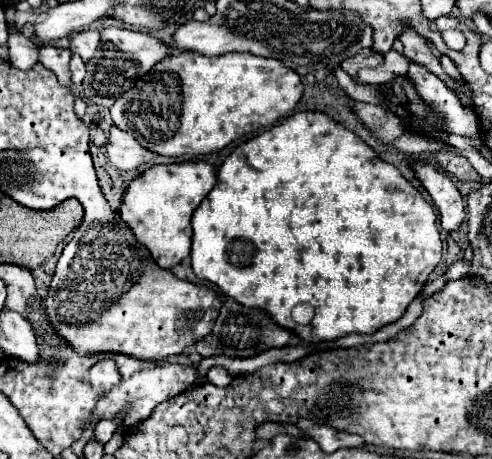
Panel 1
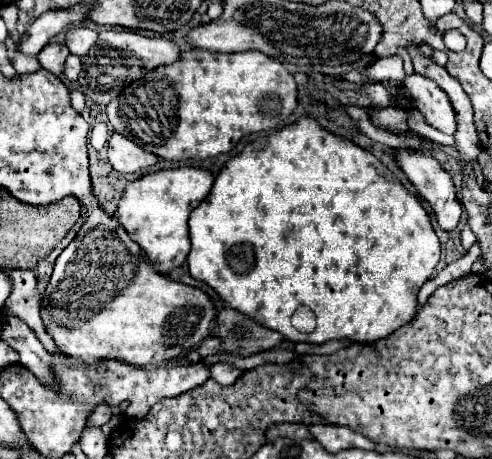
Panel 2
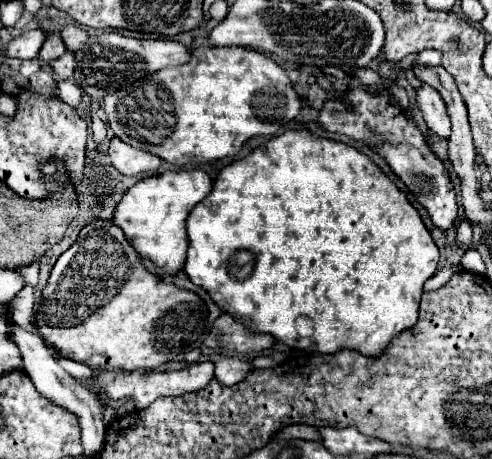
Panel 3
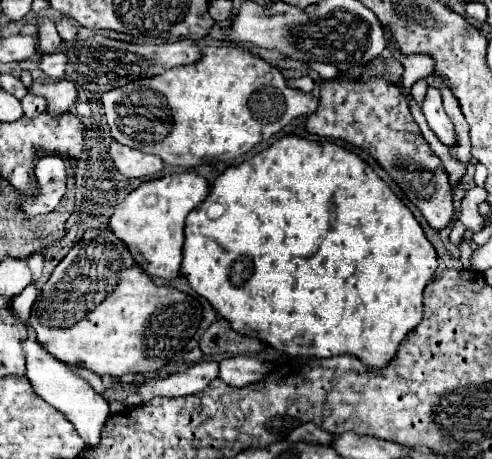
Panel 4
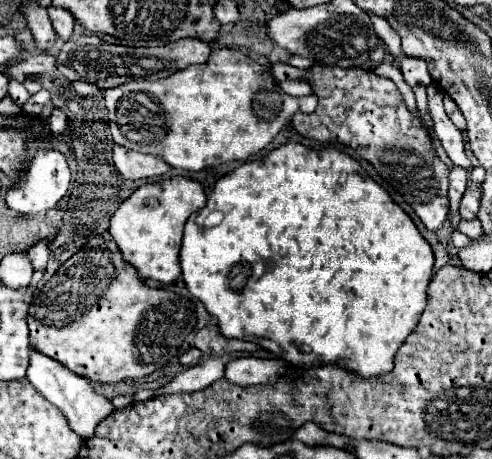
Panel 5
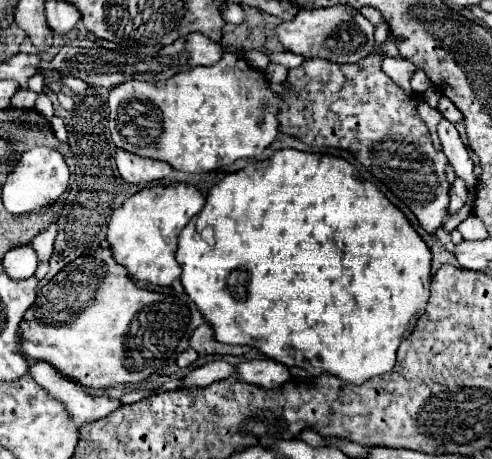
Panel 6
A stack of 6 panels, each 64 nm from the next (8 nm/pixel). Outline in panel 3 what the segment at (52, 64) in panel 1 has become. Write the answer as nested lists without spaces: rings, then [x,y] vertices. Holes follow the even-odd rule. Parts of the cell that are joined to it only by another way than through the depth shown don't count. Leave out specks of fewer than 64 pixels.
[[[54,32],[54,34],[50,34],[50,36],[46,38],[46,42],[44,42],[44,46],[42,46],[38,58],[40,58],[42,62],[50,64],[50,62],[54,62],[56,58],[60,58],[64,52],[66,52],[66,46],[64,46],[60,34]]]

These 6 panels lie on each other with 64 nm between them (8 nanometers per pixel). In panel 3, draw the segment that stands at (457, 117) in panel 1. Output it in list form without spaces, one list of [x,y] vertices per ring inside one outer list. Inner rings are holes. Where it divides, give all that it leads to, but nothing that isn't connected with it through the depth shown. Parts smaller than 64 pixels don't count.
[[[422,84],[420,88],[416,88],[416,104],[424,114],[428,128],[440,138],[450,138],[450,132],[452,132],[450,116],[440,92],[430,84]]]

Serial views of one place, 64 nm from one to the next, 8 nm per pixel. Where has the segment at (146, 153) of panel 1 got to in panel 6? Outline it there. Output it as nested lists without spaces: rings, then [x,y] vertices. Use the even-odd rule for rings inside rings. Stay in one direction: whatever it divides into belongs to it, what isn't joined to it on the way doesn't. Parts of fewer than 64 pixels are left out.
[[[122,148],[116,150],[116,166],[120,170],[120,176],[130,184],[162,180],[162,178],[166,178],[170,174],[168,164],[164,164],[160,160],[150,160],[150,158],[130,154],[130,152],[122,150]]]

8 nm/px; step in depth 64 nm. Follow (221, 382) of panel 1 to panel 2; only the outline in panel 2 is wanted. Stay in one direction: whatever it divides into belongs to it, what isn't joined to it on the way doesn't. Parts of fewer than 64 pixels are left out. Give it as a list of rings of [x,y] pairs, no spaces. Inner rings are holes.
[[[218,362],[218,364],[212,364],[212,366],[210,366],[210,378],[216,380],[220,386],[230,386],[230,384],[234,384],[240,374],[242,374],[242,372],[240,372],[238,368],[234,368],[232,364],[222,364],[222,362]]]

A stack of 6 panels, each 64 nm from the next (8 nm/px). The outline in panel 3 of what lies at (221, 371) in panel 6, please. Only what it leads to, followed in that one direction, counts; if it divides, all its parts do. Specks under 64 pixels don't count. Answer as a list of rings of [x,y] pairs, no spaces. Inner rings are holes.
[[[196,362],[184,370],[174,372],[116,372],[106,370],[104,374],[96,374],[92,380],[82,380],[82,384],[94,392],[94,394],[106,394],[106,398],[120,400],[120,398],[132,398],[136,402],[136,410],[148,408],[156,398],[160,396],[182,396],[186,392],[198,392],[214,378],[214,364],[212,362]]]

